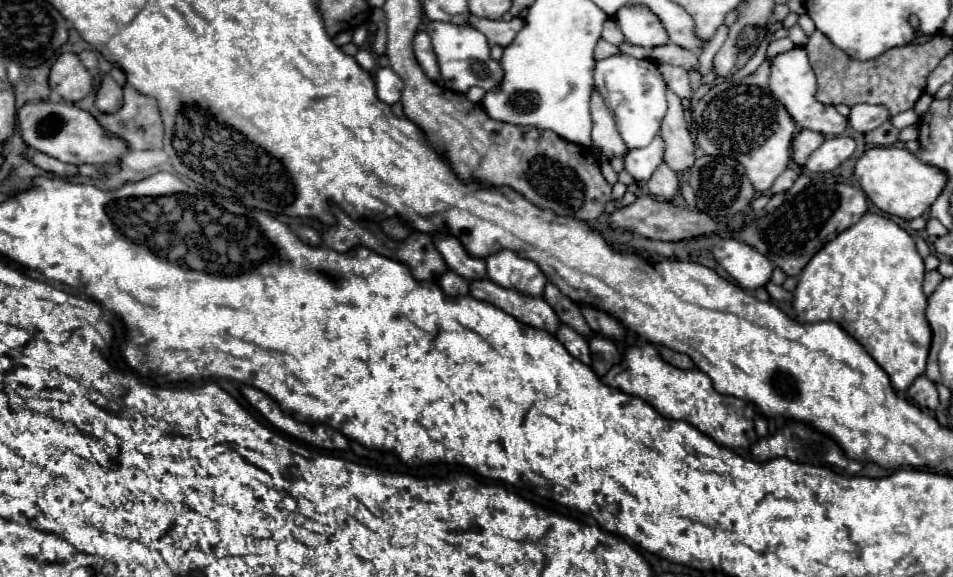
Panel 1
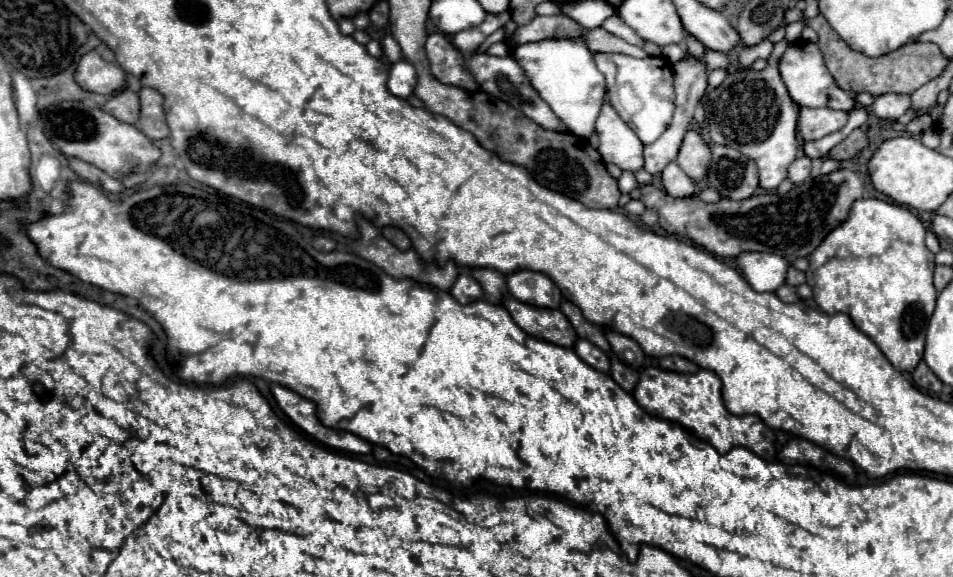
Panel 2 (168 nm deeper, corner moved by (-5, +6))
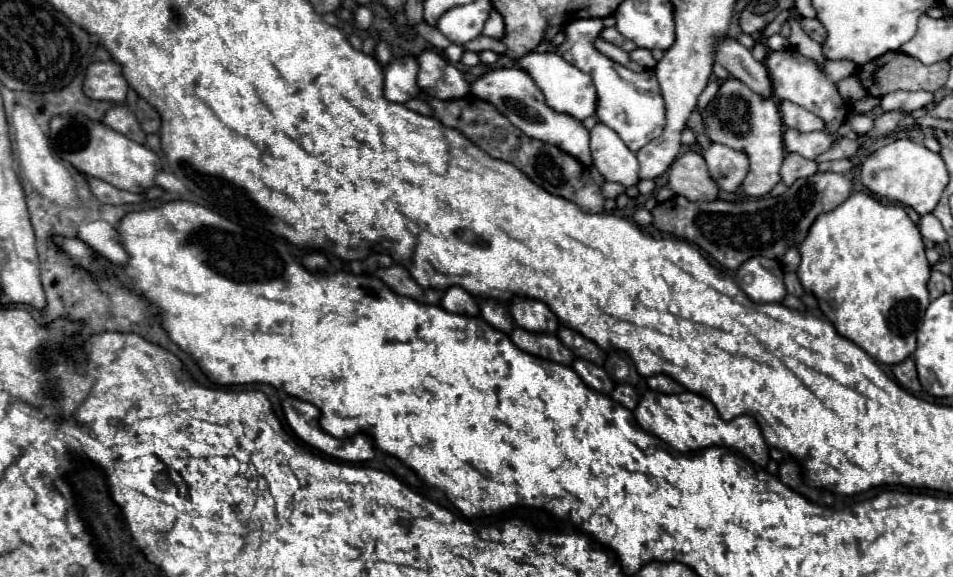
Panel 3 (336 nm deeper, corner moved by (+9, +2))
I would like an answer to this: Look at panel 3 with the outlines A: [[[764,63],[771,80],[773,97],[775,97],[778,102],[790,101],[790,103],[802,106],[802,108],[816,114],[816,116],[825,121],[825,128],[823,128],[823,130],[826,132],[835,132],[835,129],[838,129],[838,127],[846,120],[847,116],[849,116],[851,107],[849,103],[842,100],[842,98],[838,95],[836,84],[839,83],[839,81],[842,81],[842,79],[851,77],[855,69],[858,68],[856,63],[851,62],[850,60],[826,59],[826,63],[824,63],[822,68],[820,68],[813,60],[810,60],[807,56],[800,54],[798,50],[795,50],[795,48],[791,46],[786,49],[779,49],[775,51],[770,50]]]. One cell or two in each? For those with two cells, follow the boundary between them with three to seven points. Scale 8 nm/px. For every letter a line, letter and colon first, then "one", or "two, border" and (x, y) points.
A: one

